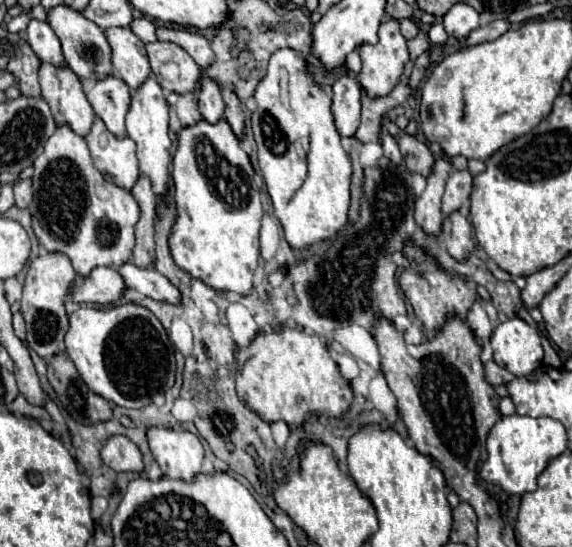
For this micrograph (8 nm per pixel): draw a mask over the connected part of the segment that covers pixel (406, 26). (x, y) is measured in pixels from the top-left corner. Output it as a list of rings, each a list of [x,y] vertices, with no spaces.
[[[405,18],[405,20],[401,20],[401,34],[403,34],[407,40],[415,38],[417,32],[419,32],[419,24],[417,24],[413,18]]]

